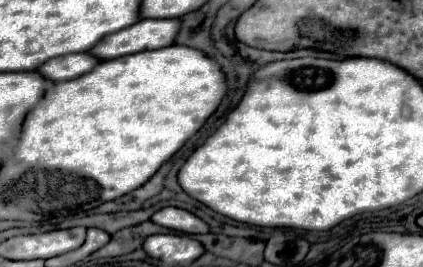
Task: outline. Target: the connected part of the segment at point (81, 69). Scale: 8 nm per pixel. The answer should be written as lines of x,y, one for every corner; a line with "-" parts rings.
78,52
78,54
68,54
68,56
58,56
48,60
38,68
44,78
50,78
52,82
56,80
72,80
76,76
82,76
84,72
90,72
96,64
102,60
88,54
88,52

